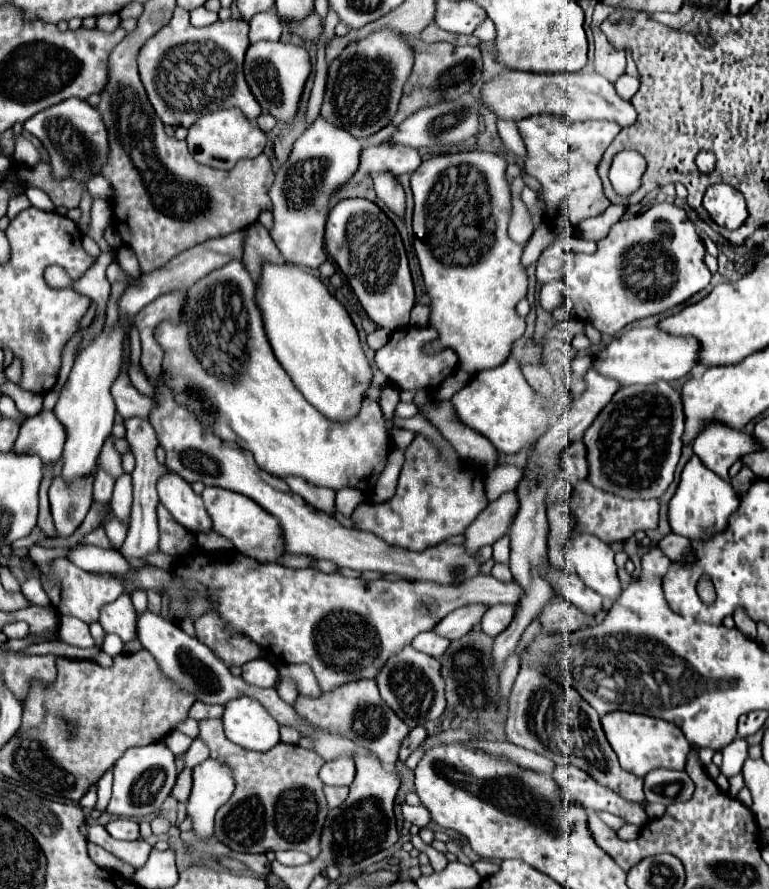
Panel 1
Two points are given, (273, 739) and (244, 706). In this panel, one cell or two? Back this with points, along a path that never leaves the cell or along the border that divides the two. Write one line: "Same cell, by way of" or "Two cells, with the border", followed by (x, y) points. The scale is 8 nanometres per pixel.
Same cell, by way of (254, 719)

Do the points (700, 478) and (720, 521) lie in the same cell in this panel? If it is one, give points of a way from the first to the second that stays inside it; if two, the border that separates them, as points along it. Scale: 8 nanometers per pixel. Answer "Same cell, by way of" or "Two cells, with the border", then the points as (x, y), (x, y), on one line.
Same cell, by way of (699, 481), (715, 485)

